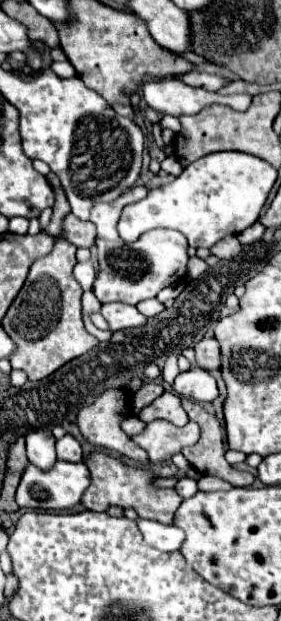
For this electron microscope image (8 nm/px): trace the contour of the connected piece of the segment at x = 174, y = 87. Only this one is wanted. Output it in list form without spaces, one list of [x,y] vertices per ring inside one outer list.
[[[175,78],[149,80],[141,88],[143,100],[161,116],[193,116],[207,104],[224,104],[238,111],[246,111],[252,101],[247,94],[222,96],[217,92],[207,92],[203,88],[187,86]]]

